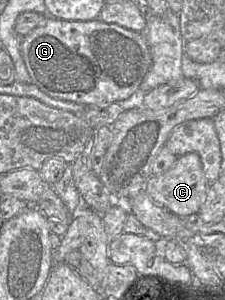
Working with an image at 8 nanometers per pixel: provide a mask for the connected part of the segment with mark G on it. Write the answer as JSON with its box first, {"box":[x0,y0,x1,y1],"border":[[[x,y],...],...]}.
{"box":[20,16,152,106],"border":[[[46,16],[39,26],[21,38],[20,52],[30,84],[54,99],[87,106],[107,105],[129,98],[138,90],[152,64],[151,52],[143,33],[99,19],[67,21]]]}

